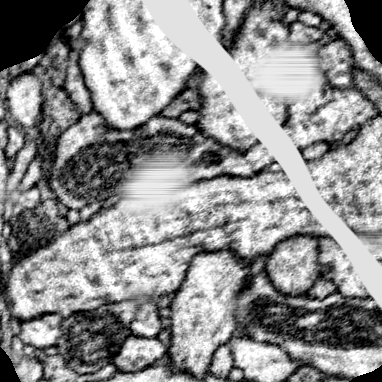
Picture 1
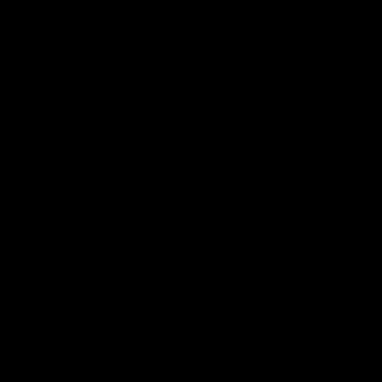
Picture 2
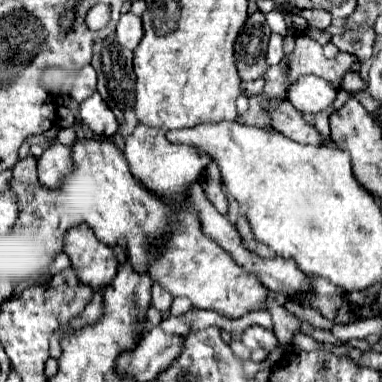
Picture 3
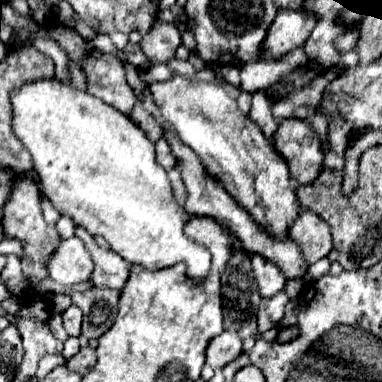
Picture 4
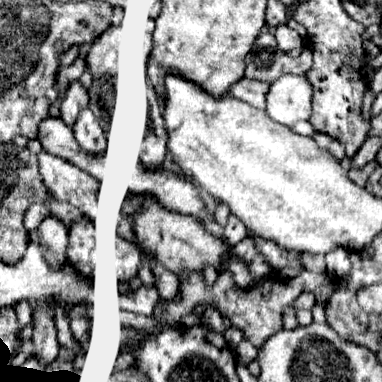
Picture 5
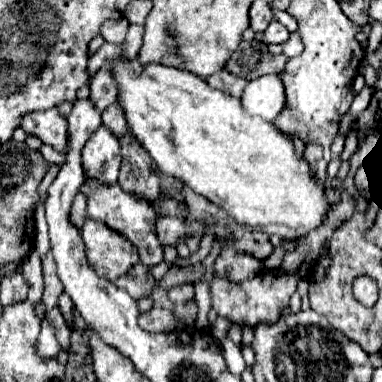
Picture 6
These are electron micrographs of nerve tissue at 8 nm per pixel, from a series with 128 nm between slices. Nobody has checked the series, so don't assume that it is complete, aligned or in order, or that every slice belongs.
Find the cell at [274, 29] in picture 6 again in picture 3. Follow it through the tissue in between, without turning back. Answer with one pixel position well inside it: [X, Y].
[275, 50]

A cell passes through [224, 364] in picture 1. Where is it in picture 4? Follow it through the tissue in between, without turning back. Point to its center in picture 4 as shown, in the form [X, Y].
[311, 233]

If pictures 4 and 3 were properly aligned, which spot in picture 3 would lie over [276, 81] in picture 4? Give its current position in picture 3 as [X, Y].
[132, 317]

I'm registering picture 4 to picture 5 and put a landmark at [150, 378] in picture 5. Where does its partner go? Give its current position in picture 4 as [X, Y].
[284, 23]

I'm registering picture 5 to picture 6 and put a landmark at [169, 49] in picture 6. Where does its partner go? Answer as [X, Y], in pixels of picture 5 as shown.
[179, 51]

